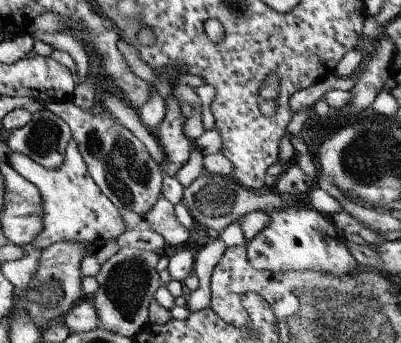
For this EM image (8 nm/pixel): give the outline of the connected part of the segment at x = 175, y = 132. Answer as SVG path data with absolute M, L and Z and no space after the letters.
M168 95L168 99L164 101L165 103L164 117L152 132L159 148L164 153L162 171L166 175L174 177L176 172L179 172L187 163L190 151L196 150L196 143L190 141L182 133L185 119L180 114L179 102L172 95Z

